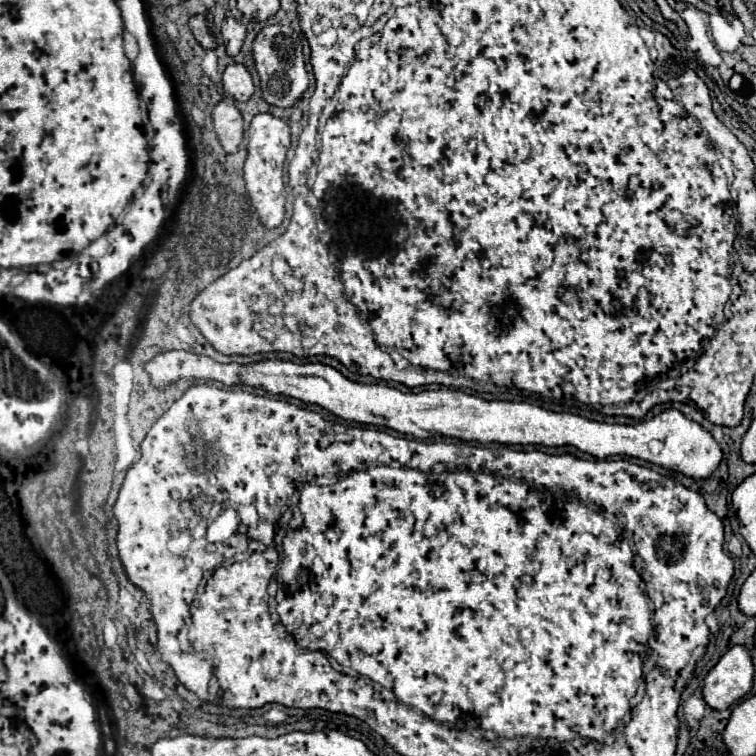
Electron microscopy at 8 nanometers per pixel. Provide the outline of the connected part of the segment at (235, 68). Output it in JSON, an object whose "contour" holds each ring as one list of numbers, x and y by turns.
{"contour":[[231,63,231,65,227,65,223,75,225,75,225,91,229,95,233,95,237,101,249,101,251,99,255,85,253,85,253,79,251,79,249,71,245,69,245,65]]}

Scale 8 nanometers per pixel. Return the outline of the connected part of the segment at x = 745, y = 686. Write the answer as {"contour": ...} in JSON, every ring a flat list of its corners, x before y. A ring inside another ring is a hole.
{"contour":[[733,645,707,673,703,695,707,705,725,709,743,699,753,685,755,667,745,645]]}

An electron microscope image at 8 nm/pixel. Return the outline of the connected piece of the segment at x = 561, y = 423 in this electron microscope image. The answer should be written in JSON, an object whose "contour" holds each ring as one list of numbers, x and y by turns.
{"contour":[[167,351,147,363,147,373,155,387,165,387,183,377,213,379,225,385,245,383,251,387,263,387,269,393,281,393,305,403,315,403,341,419,351,419,369,425,381,425,405,435,427,439,433,435,455,437,463,441,479,443,503,443,503,445,543,445,563,447,571,445,597,459,611,455,629,455,645,459,649,463,675,469,693,479,707,479,721,463,723,451,713,435,699,423,689,421,677,409,665,409,659,415,639,421,635,425,609,425,589,421,573,413,555,413,529,403,511,401,483,401,475,395,467,395,455,389,437,389,423,393,401,393,379,383,363,385,345,379,339,371,321,363,297,365,289,361,259,361,255,365,221,365,209,357,197,357,187,351]]}

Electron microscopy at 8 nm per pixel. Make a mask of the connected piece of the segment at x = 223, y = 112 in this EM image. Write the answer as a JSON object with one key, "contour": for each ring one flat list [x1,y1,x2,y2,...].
{"contour":[[221,101,217,103,217,107,213,107,213,127,215,133,223,145,223,149,227,153,235,153,243,141,243,117,239,113,239,109,229,103,229,101]]}

